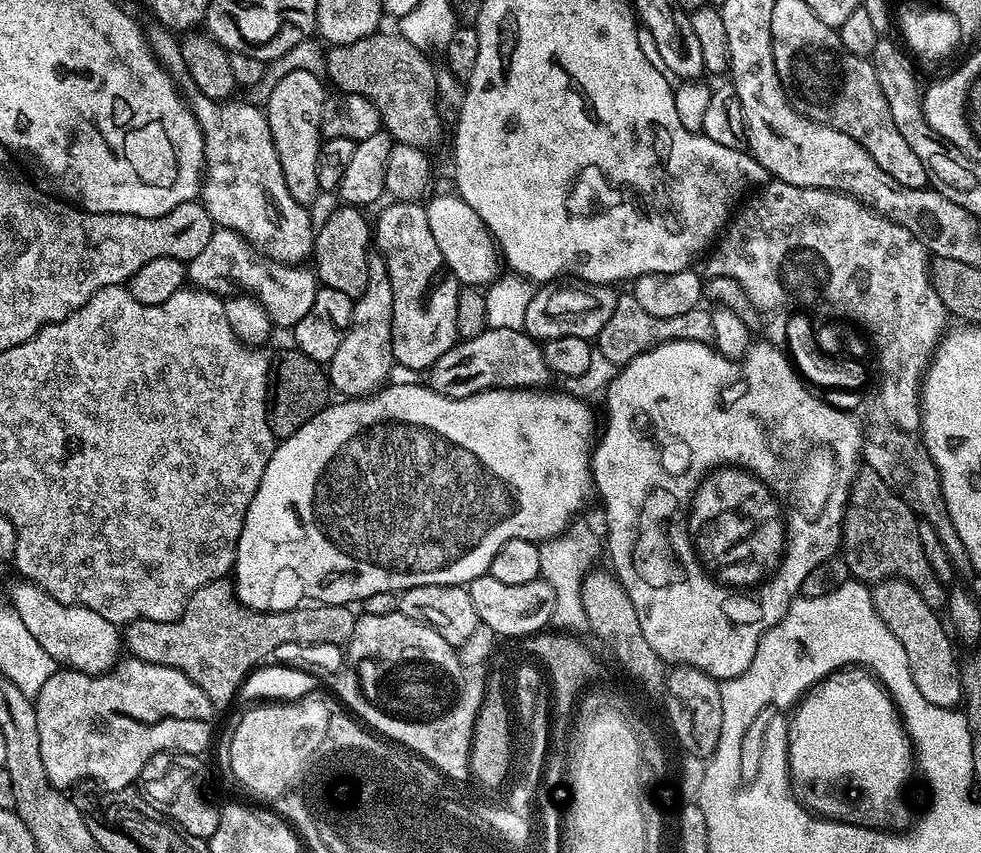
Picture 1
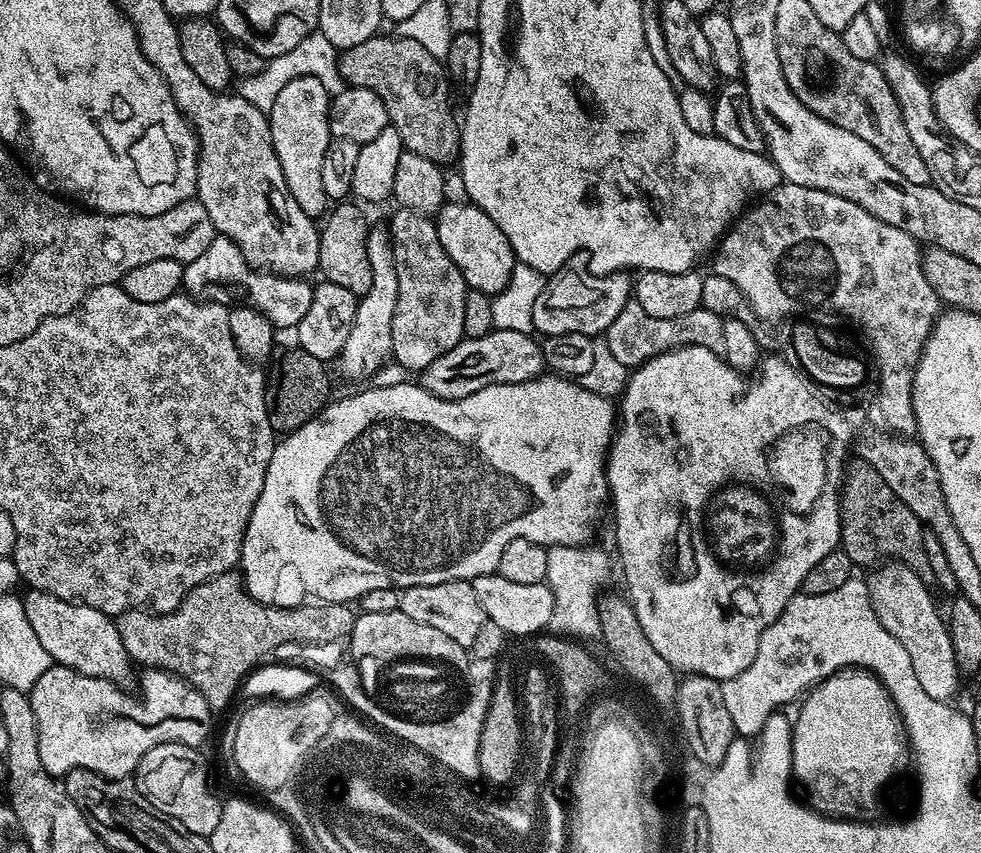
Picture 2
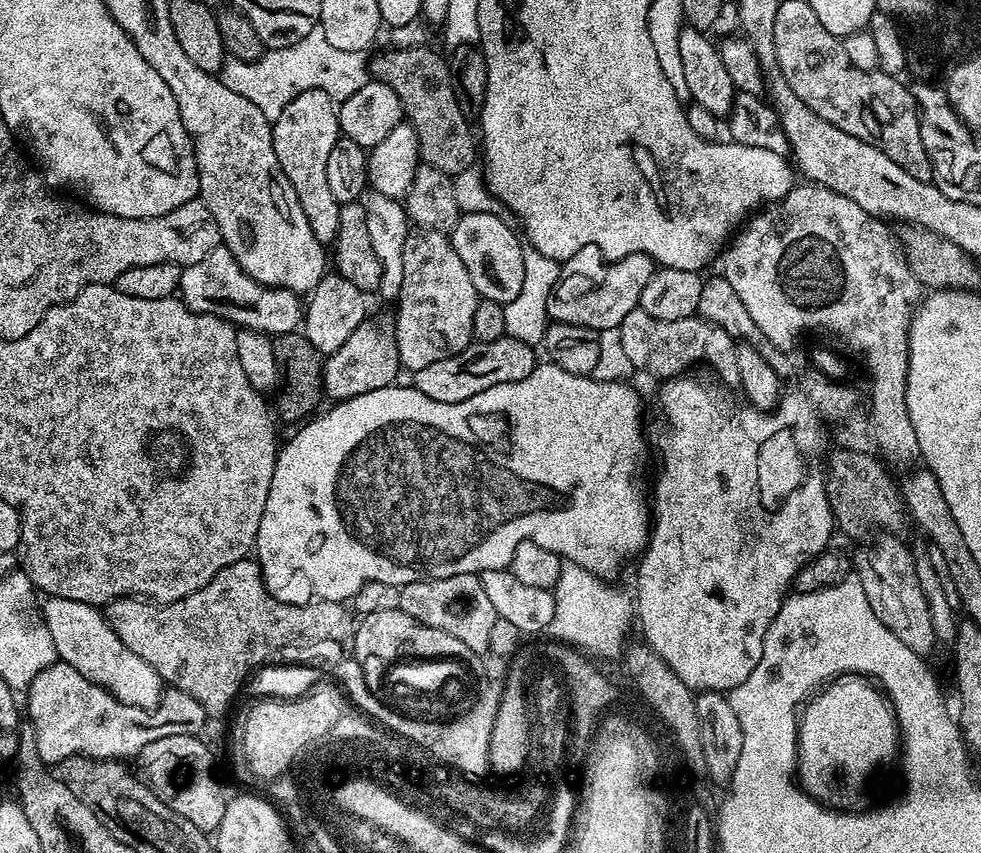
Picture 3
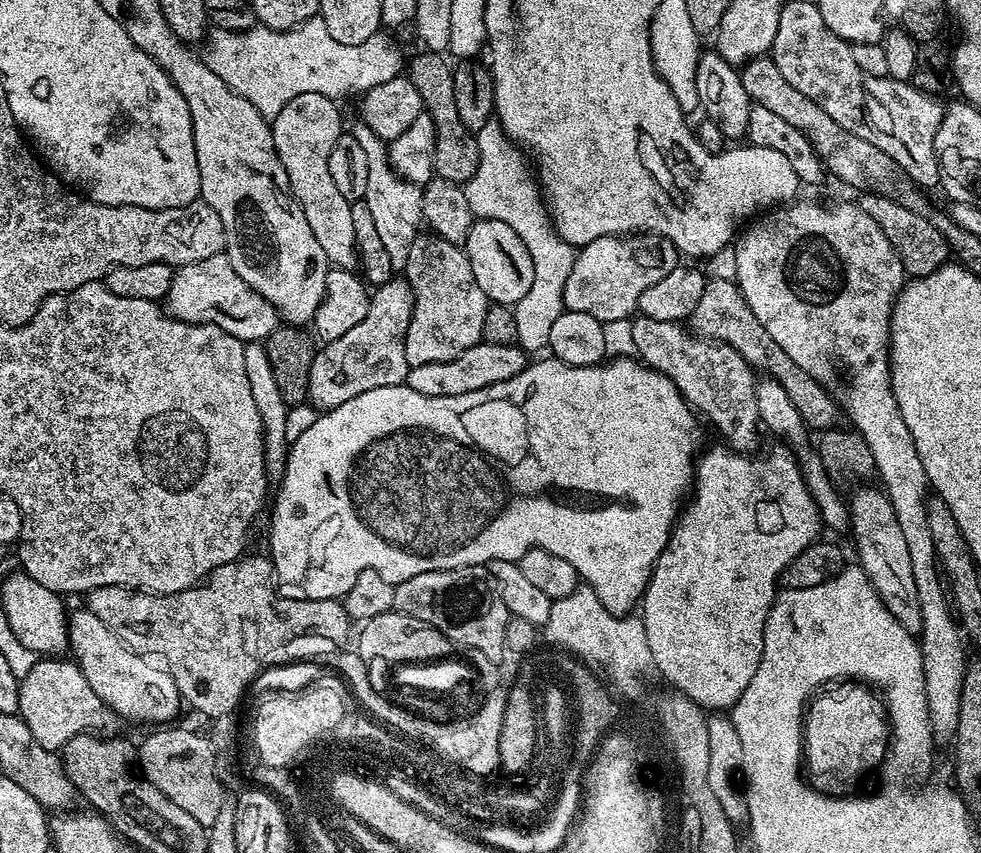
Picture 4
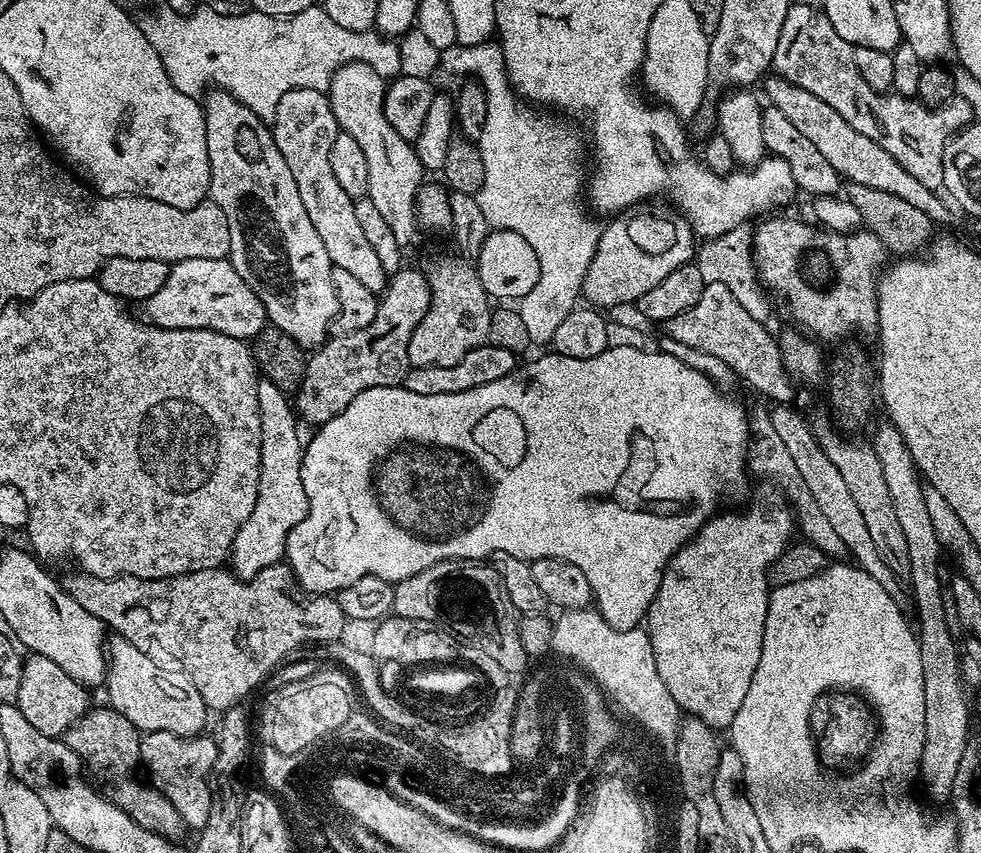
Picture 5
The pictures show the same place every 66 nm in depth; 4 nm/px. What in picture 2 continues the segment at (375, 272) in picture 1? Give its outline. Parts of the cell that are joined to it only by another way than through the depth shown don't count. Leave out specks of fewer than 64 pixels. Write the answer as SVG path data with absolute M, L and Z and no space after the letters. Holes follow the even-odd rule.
M383 227L369 231L366 254L370 254L370 290L357 299L354 326L350 326L350 338L346 338L346 346L342 346L338 357L341 374L352 380L368 380L384 363L389 363L394 310L398 307L398 270L394 270L392 242Z

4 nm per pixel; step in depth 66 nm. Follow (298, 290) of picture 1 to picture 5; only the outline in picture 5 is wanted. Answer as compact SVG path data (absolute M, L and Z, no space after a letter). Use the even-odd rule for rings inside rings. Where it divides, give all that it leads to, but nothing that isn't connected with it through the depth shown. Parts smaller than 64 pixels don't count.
M190 258L177 260L168 269L166 284L158 294L143 301L147 323L158 328L205 328L251 341L266 327L262 302L239 277L229 259Z

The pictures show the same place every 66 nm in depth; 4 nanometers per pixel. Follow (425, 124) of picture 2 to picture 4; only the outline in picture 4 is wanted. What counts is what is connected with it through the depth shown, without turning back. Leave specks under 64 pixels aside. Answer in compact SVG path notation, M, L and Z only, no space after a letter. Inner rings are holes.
M420 50L407 65L406 72L413 86L424 100L425 109L431 113L433 126L436 128L436 145L434 146L433 166L435 175L441 180L449 180L461 186L470 178L474 178L474 170L478 170L478 142L476 134L466 130L465 124L458 118L454 104L453 65L444 61L445 57L438 52Z

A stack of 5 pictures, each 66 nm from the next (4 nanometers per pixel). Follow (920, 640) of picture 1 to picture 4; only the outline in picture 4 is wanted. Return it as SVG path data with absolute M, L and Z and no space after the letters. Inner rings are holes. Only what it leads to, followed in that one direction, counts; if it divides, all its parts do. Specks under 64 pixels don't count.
M860 486L854 500L851 499L850 532L856 535L856 552L860 555L859 567L864 569L872 583L872 591L877 592L880 601L894 614L896 621L906 631L916 634L922 626L922 610L918 606L918 590L914 590L914 573L910 566L910 550L906 547L906 537L902 534L902 526L898 526L898 518L894 514L894 506L888 501L888 493L876 488Z

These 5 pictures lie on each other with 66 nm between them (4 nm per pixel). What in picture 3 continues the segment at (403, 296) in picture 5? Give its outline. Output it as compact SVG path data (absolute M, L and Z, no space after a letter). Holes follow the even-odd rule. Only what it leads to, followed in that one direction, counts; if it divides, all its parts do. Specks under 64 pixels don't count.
M380 316L377 320L366 318L338 346L338 350L327 353L322 364L322 392L329 401L339 402L349 400L358 394L366 394L370 390L387 388L397 383L396 375L402 372L400 359L398 358L398 346L396 345L396 325L393 317Z

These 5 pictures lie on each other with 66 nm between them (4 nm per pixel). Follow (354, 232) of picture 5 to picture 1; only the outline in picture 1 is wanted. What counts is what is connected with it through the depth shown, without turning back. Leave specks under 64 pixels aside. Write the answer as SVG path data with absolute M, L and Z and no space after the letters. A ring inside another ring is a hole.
M294 68L285 71L283 75L284 77L268 92L266 115L270 134L274 138L274 150L278 150L278 162L282 162L286 190L290 190L290 194L300 204L308 206L315 196L321 195L318 154L322 143L320 119L326 99L325 81L320 81L316 77L317 73L307 68Z

